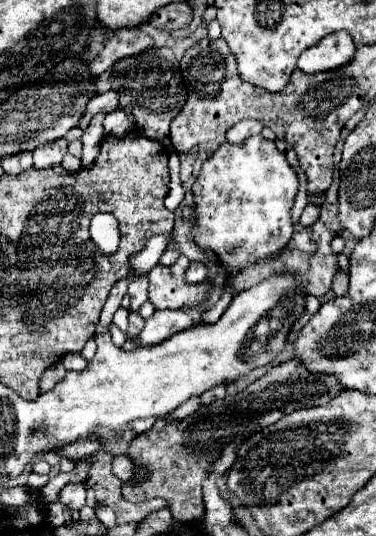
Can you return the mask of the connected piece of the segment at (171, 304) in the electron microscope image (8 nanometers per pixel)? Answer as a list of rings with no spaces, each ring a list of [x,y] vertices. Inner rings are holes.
[[[181,255],[175,265],[163,267],[155,265],[149,279],[149,301],[155,309],[181,309],[181,307],[197,307],[207,297],[211,285],[199,283],[189,285],[185,283],[187,271],[187,257]]]

